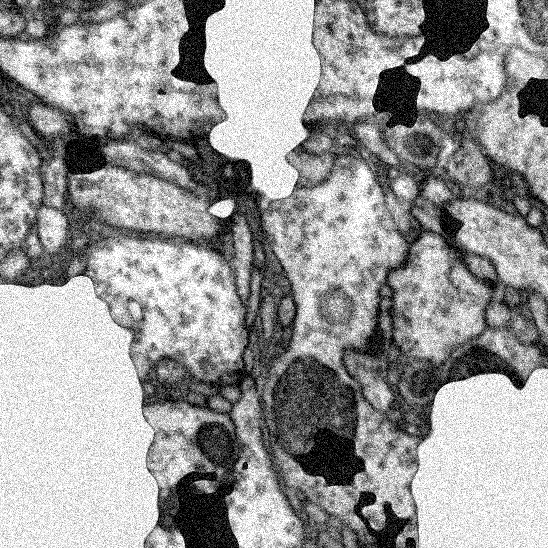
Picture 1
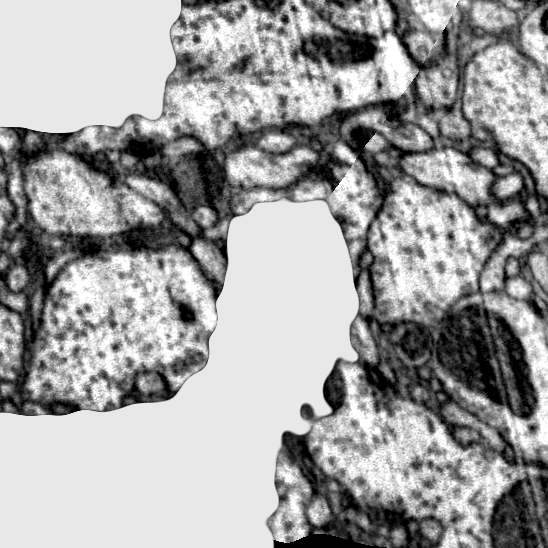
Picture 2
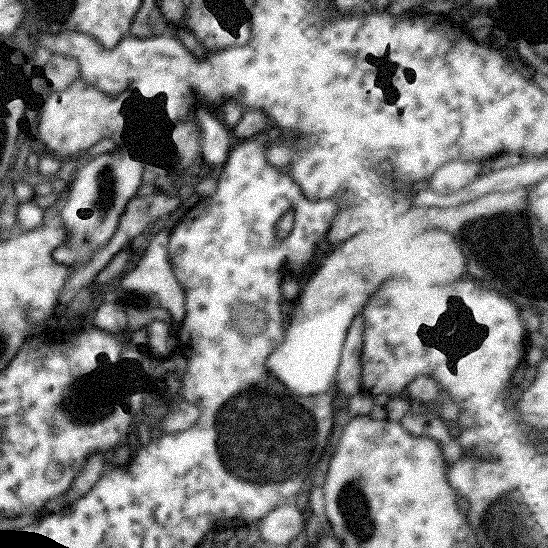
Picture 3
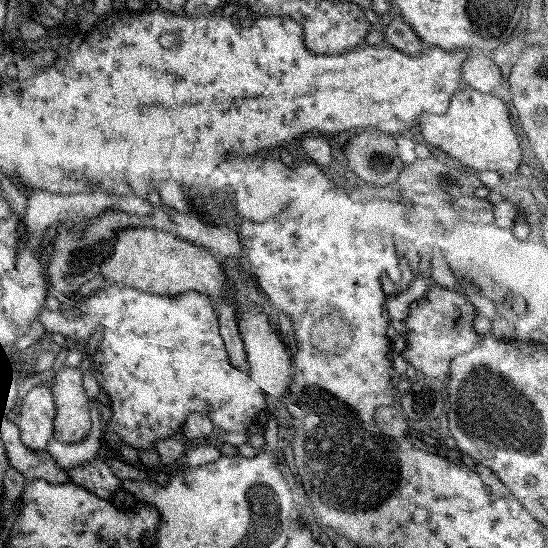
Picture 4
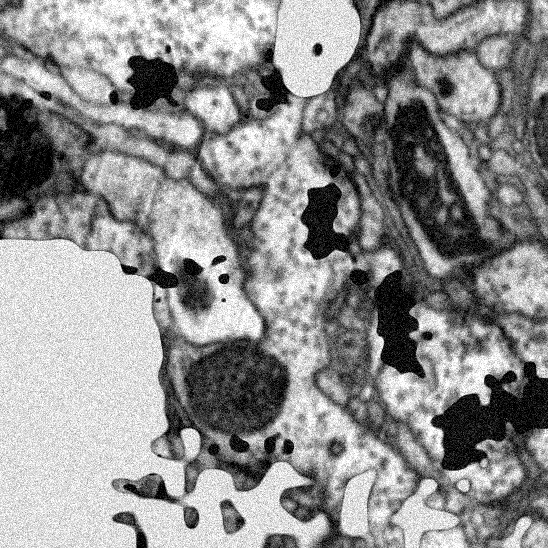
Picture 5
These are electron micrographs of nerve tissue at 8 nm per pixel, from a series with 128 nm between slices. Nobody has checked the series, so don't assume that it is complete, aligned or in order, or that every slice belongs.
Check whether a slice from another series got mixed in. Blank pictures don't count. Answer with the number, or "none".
none

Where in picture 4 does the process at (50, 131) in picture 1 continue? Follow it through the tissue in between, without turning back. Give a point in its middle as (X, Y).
(38, 176)

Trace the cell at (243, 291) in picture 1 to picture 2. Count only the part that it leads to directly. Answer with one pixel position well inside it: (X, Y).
(205, 216)

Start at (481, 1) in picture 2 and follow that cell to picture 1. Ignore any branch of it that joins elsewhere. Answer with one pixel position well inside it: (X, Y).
(529, 69)

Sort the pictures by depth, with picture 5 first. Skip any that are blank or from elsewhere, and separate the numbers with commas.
5, 3, 4, 1, 2

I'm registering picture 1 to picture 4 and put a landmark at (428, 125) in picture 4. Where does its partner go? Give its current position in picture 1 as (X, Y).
(478, 117)

